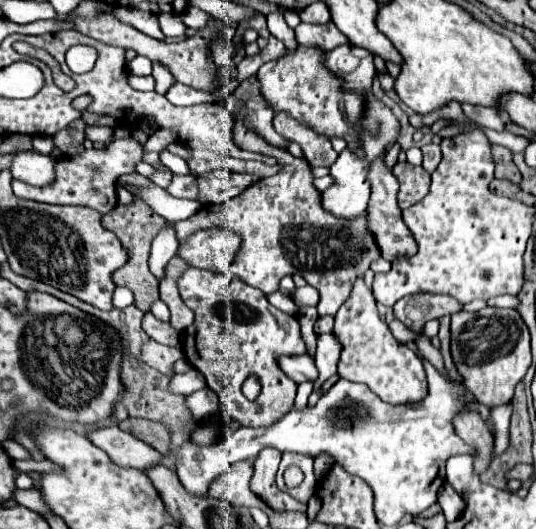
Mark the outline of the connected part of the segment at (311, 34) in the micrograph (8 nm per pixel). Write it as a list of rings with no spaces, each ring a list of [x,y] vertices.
[[[332,21],[328,25],[300,23],[296,27],[296,39],[298,39],[300,45],[318,47],[322,51],[332,51],[334,47],[348,43],[348,39],[336,29],[336,25],[332,25]]]

